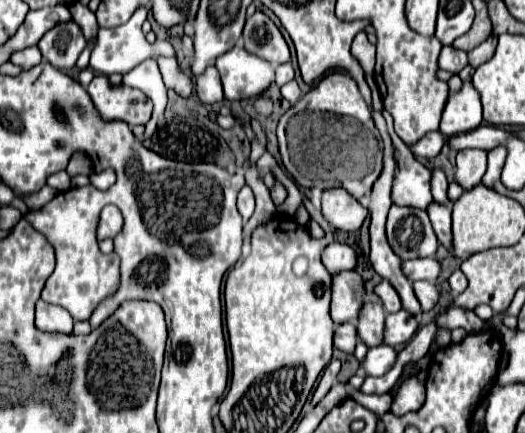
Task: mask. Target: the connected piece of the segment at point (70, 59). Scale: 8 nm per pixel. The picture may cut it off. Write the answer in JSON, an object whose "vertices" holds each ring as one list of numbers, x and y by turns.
{"vertices":[[74,21,58,23,38,43,42,57,56,69,72,69,86,47,82,31]]}

